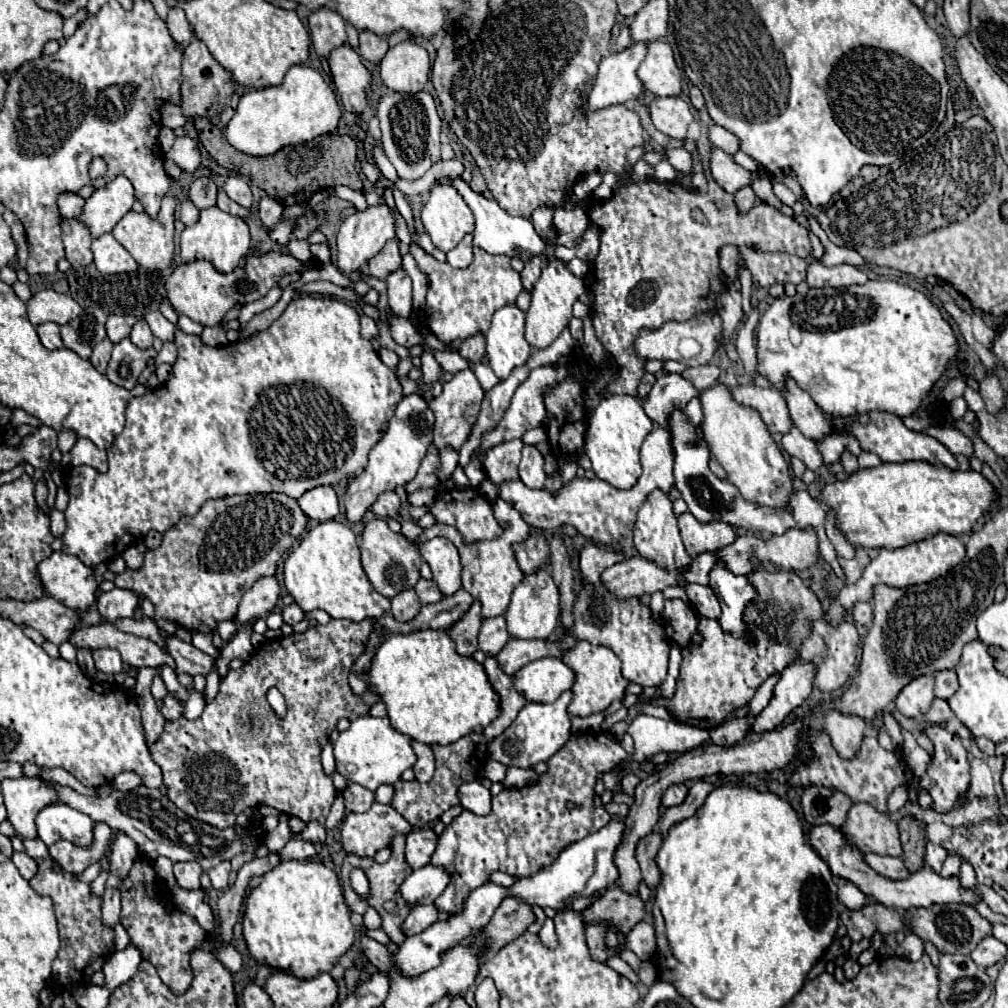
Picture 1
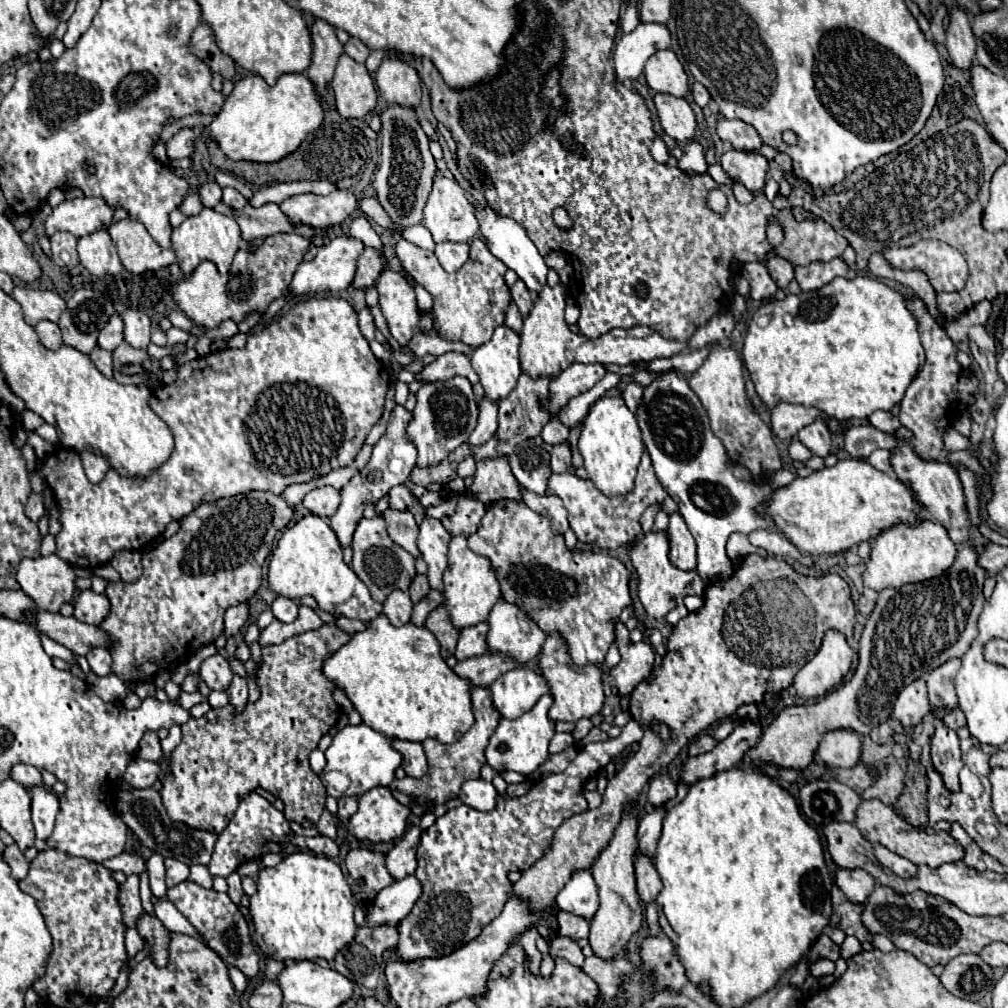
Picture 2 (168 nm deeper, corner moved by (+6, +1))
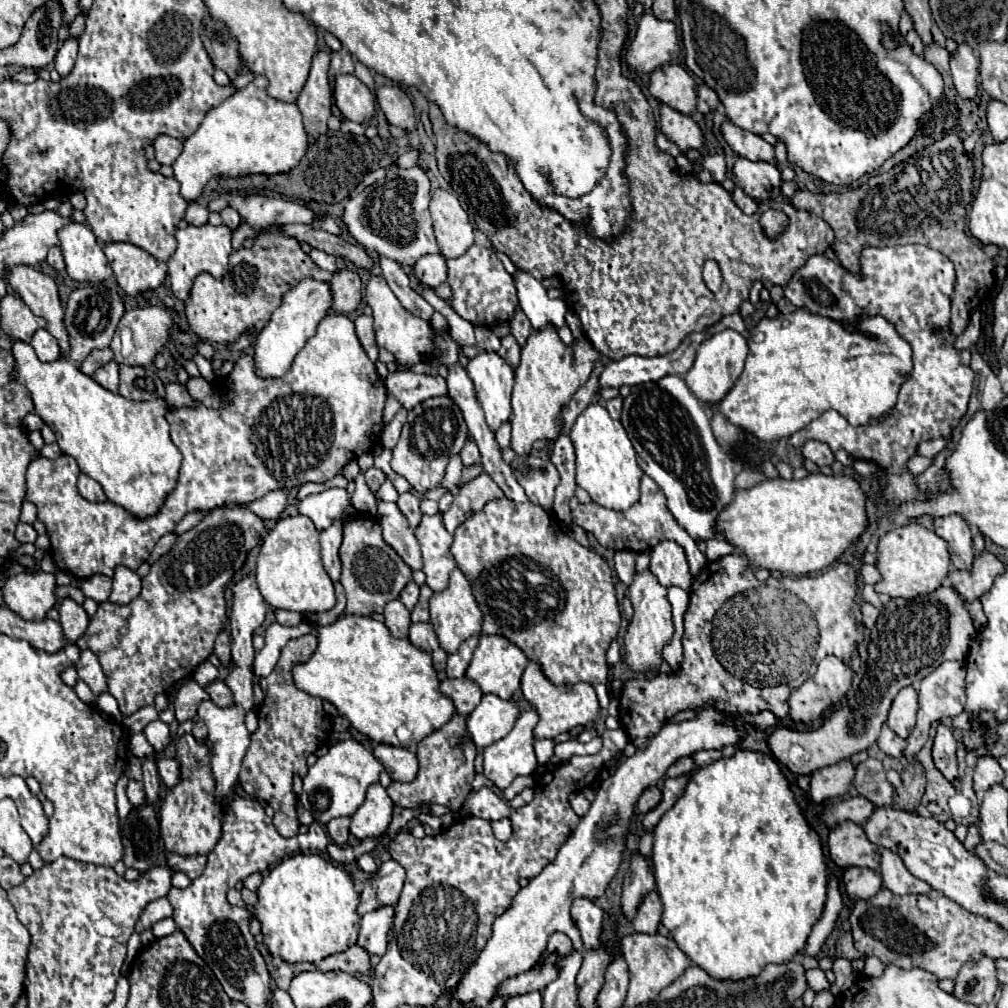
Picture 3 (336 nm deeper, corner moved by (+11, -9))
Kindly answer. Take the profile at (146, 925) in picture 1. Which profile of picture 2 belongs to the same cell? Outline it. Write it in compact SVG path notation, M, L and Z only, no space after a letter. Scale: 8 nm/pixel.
M143 914L137 922L137 930L139 934L143 936L143 940L147 940L151 946L153 946L153 952L151 952L151 958L155 960L157 966L165 966L167 964L167 958L169 958L169 930L163 928L163 924L149 916L149 914Z

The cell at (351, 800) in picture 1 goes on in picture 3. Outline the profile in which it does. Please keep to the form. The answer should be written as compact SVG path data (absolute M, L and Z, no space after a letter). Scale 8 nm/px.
M348 816L332 818L332 820L326 824L326 830L328 830L332 842L336 842L336 844L340 844L340 846L346 844L346 840L348 840L348 836L350 836L348 828L350 828L350 818L348 818Z

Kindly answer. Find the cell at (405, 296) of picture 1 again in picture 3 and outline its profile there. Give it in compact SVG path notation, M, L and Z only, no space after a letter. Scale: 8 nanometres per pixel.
M372 276L368 280L366 302L374 312L374 332L376 332L378 346L392 352L394 358L398 360L398 364L414 364L414 362L420 362L420 360L426 360L432 356L434 334L432 334L428 322L406 312L382 276Z

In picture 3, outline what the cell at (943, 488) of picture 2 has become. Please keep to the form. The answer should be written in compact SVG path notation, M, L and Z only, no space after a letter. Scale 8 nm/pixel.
M950 514L934 520L934 532L948 542L952 564L958 570L972 566L972 536L966 520L960 514Z

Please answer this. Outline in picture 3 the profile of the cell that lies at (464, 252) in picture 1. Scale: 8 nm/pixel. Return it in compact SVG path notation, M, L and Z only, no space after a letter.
M442 254L422 256L422 258L414 264L414 272L416 272L418 280L420 280L424 286L440 286L440 284L446 282L446 278L448 278L446 258L444 258Z

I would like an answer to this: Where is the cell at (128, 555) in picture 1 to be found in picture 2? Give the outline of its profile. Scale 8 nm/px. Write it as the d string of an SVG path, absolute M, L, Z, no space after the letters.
M121 550L113 556L111 566L119 572L123 582L137 582L141 576L141 554L135 550Z

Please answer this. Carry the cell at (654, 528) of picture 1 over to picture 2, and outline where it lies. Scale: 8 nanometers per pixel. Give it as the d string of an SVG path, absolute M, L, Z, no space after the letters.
M649 532L633 550L631 550L631 562L637 574L637 596L645 608L645 612L655 618L655 620L665 620L667 612L673 610L677 604L683 604L685 596L703 596L705 592L705 584L701 580L701 576L691 570L679 570L669 562L669 538L667 532L655 534Z

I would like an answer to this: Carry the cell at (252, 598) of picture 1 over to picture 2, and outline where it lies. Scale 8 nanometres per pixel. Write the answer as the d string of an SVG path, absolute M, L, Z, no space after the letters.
M239 604L239 606L229 608L225 612L225 630L223 630L223 634L227 638L239 634L239 630L245 626L245 622L247 622L247 604Z

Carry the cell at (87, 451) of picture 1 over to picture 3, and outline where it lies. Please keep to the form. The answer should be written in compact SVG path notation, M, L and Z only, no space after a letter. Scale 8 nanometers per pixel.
M86 474L78 476L78 492L90 502L104 502L106 500L106 494L104 494L102 486L94 478L90 478Z

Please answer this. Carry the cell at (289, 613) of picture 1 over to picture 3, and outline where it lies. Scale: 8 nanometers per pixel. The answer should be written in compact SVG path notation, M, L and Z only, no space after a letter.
M276 610L274 616L276 616L276 622L282 626L298 626L304 620L300 612L288 612L288 610Z

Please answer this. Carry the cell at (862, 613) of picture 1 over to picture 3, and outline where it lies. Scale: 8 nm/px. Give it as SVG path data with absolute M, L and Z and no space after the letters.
M864 602L860 610L862 610L862 622L864 622L864 626L866 626L866 628L872 628L874 622L876 622L876 618L878 618L878 614L880 614L878 608L874 608L872 604L866 604L866 602Z

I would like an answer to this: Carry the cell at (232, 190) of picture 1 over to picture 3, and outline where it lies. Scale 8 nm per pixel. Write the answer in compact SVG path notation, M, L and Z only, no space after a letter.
M224 208L222 212L220 212L220 216L222 216L222 220L224 220L224 224L228 226L228 228L232 228L232 230L236 230L238 228L238 224L240 224L240 214L234 210L234 208Z

